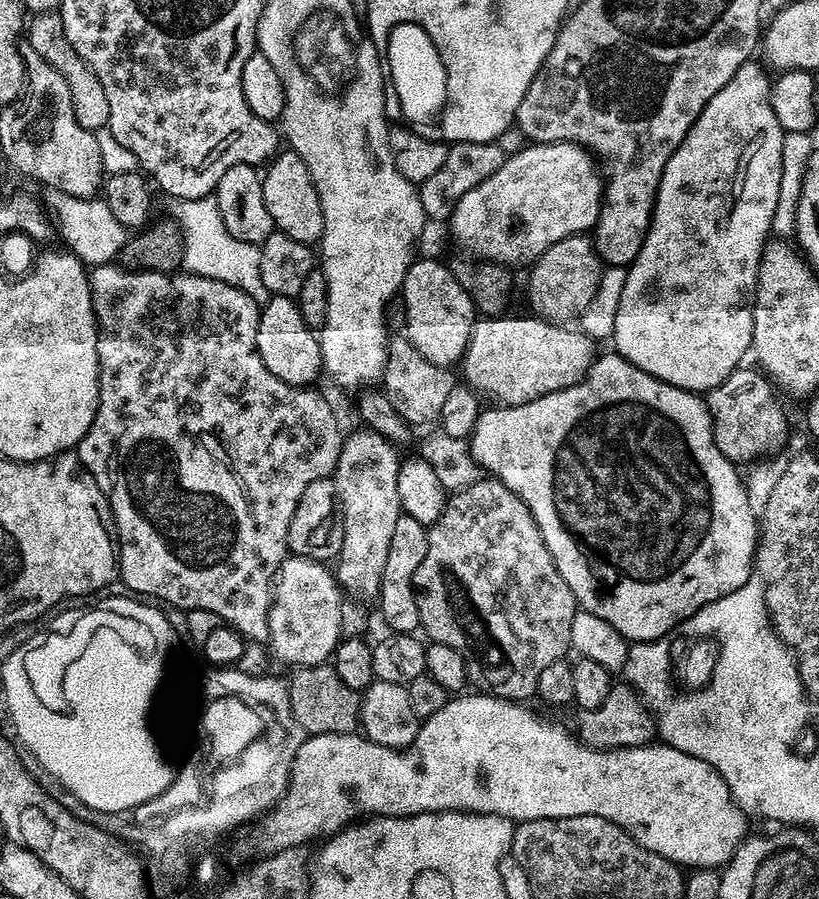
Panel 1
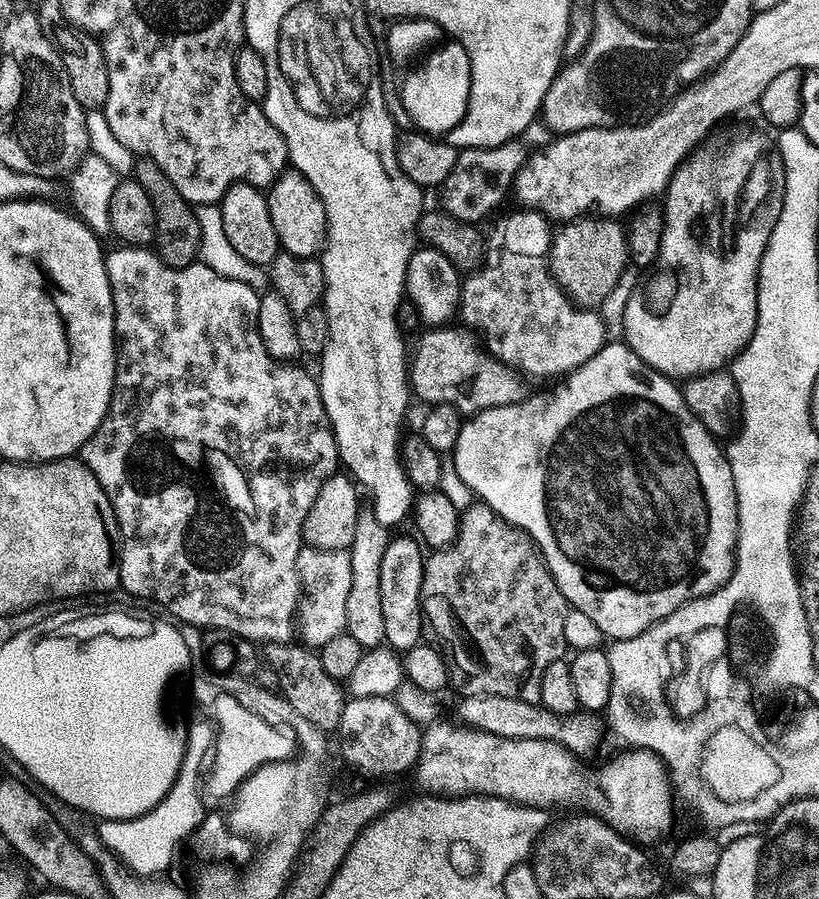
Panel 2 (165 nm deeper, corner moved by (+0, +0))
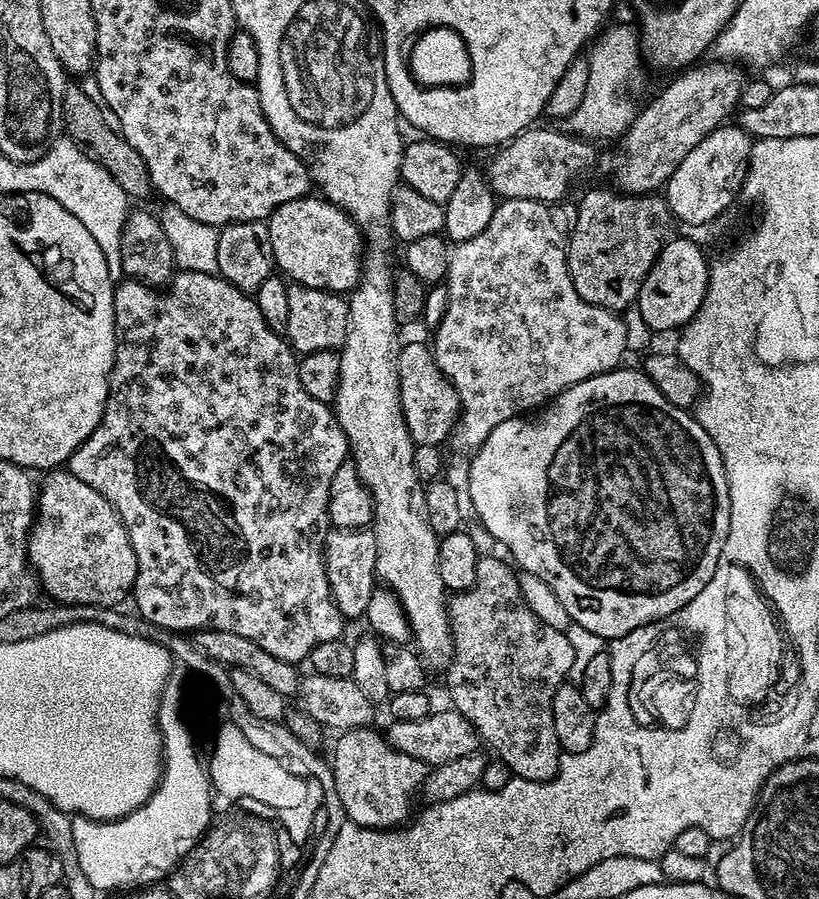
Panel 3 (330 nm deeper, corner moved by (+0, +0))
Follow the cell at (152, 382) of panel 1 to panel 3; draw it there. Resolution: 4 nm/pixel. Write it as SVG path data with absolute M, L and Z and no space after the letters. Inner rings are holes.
M180 270L173 275L163 290L146 284L142 280L125 278L115 285L112 297L114 298L114 322L116 323L116 361L110 374L106 406L98 426L92 431L90 438L86 438L86 442L82 442L82 446L78 446L76 453L68 459L66 468L67 471L73 472L78 478L82 478L82 482L86 482L86 486L94 486L94 490L98 490L98 494L105 496L114 506L114 510L119 514L120 520L126 526L128 537L134 546L134 554L138 562L134 600L136 596L136 608L140 611L141 618L149 620L156 628L166 628L165 630L169 633L191 634L203 632L206 628L230 630L230 634L242 634L242 638L250 638L250 642L258 642L258 646L262 646L262 650L266 650L266 654L274 654L276 660L285 660L288 664L294 665L307 661L308 655L314 650L314 646L318 646L318 642L338 640L345 635L344 624L346 625L346 618L340 613L338 606L334 602L330 582L326 574L326 566L324 565L324 539L327 538L330 531L328 523L330 481L338 471L338 466L342 466L342 462L349 459L350 456L348 439L342 430L342 426L336 421L335 411L327 403L312 398L306 392L298 376L297 353L292 351L287 339L281 333L270 330L266 318L262 318L262 310L258 310L255 299L249 293L238 290L233 284L226 282L220 275L211 272L185 272Z

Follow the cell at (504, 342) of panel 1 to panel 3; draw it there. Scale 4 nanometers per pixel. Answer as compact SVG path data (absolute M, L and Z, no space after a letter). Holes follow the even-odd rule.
M405 343L398 354L398 390L406 426L413 444L443 445L451 437L456 421L460 419L460 399L454 386L436 364L431 347Z

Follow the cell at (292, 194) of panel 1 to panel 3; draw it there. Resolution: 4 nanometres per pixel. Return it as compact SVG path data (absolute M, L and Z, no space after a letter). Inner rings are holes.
M315 195L286 202L268 217L266 223L270 230L270 246L274 246L276 268L293 284L337 294L351 293L360 282L366 241L348 213Z

